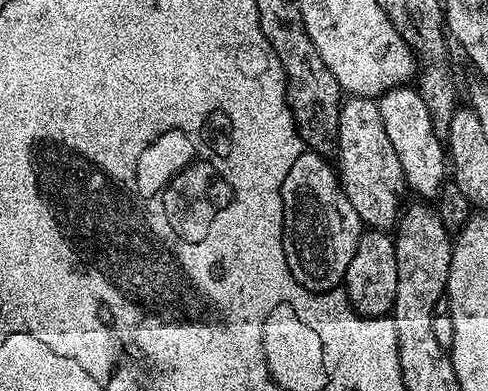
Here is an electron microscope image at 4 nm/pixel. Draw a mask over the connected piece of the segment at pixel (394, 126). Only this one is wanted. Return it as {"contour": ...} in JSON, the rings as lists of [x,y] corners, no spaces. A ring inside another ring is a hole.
{"contour":[[[396,85],[377,101],[386,134],[397,151],[405,185],[424,200],[435,199],[446,182],[446,148],[434,133],[429,107],[422,101],[419,89],[411,85]]]}

